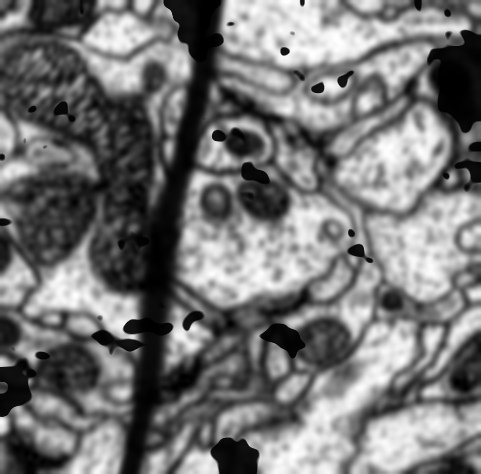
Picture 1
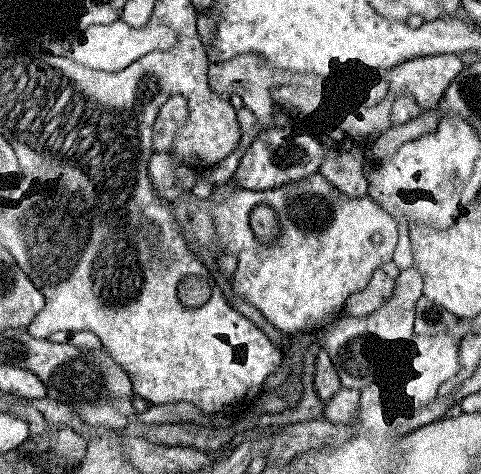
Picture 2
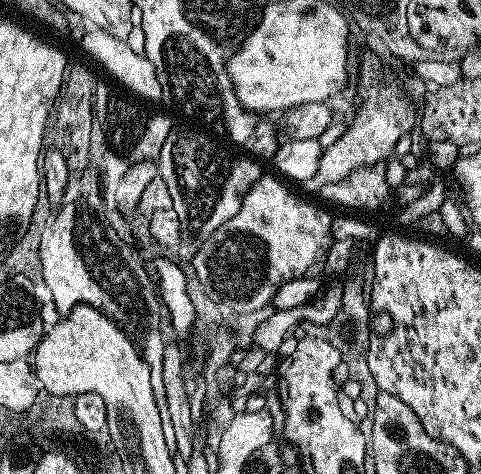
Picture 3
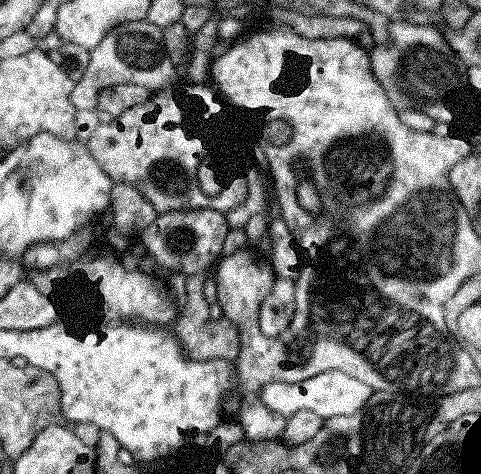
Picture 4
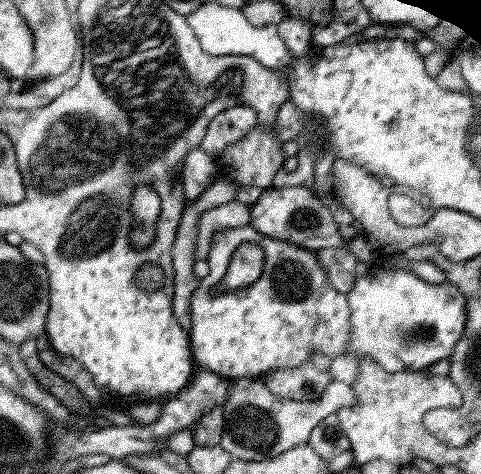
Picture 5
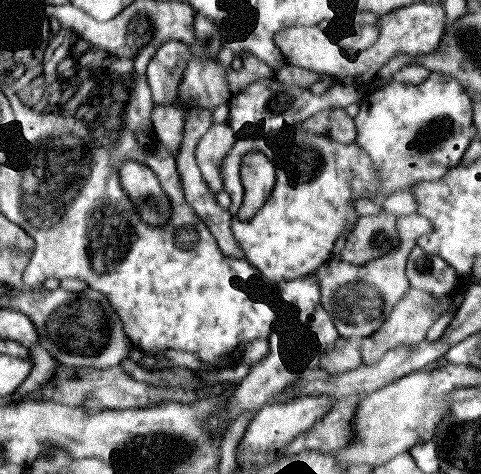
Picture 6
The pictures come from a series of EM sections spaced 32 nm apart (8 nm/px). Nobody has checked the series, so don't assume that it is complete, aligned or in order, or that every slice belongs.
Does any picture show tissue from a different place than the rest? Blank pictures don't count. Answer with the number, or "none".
3

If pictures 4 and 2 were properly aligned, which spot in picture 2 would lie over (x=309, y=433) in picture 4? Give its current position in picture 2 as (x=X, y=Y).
(x=131, y=3)

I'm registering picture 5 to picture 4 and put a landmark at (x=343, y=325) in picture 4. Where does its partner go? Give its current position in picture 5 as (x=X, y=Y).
(x=175, y=92)

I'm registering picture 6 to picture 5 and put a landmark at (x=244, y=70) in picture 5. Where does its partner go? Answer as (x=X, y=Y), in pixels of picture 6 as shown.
(x=144, y=15)

